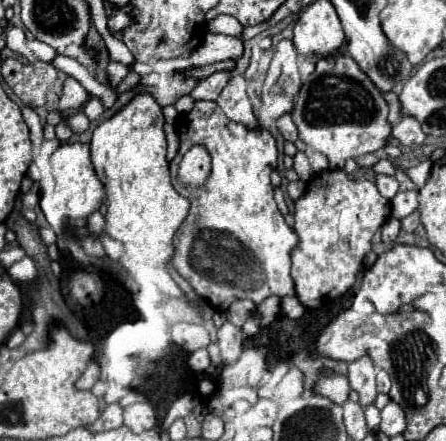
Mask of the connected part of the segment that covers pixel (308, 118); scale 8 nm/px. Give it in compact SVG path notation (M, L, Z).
M347 54L323 58L317 62L315 72L301 86L295 98L293 122L299 138L313 152L321 152L329 160L329 168L343 168L349 158L375 152L385 146L391 126L387 124L387 102L381 92L371 84L369 76Z

